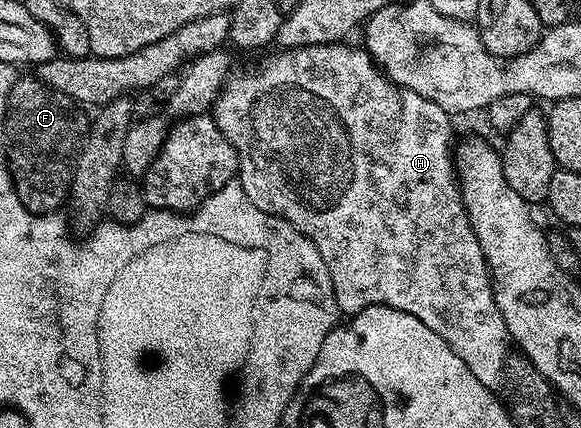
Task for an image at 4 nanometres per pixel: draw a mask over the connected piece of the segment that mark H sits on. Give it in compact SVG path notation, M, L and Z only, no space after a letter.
M329 42L319 46L301 46L295 50L283 49L278 52L282 54L268 59L266 66L260 67L255 74L242 74L234 79L231 77L219 89L212 107L212 117L238 157L237 181L241 182L248 200L252 200L256 208L290 222L304 236L308 236L312 244L316 244L316 252L320 252L320 256L324 256L324 264L328 264L332 292L343 315L356 315L369 306L387 306L408 312L408 316L416 316L420 324L425 324L429 330L436 332L436 336L443 338L448 348L452 348L452 352L456 352L456 356L468 364L472 376L476 376L484 388L501 391L502 381L506 382L508 378L506 357L512 351L512 339L500 308L496 308L490 269L484 260L484 252L480 252L480 240L476 240L476 232L470 223L466 205L462 202L462 188L458 185L454 169L456 137L450 127L451 115L440 108L440 104L432 104L432 100L424 100L424 96L397 86L374 65L374 59L365 49L358 47L357 50L354 46L346 45L350 44Z

